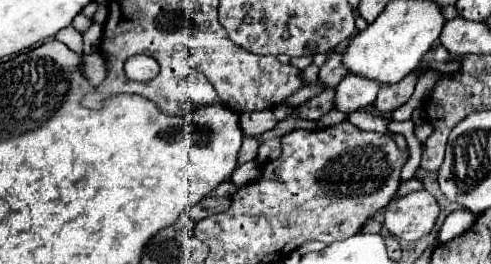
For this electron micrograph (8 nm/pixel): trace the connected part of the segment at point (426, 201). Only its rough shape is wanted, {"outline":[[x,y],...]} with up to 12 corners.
{"outline":[[428,191],[390,201],[384,225],[398,239],[432,231],[440,207]]}

